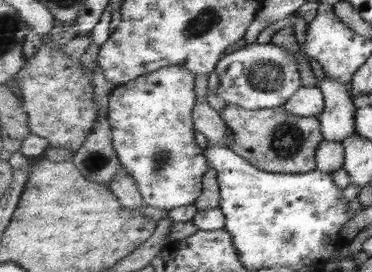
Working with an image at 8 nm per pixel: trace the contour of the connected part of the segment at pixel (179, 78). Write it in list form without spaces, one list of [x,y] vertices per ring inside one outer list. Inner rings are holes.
[[[170,65],[162,67],[156,72],[146,73],[145,75],[139,76],[136,80],[132,80],[128,84],[118,86],[110,97],[110,124],[113,128],[114,133],[114,150],[118,153],[120,158],[121,166],[124,170],[130,174],[136,180],[138,188],[141,189],[144,201],[158,210],[171,211],[174,208],[180,208],[180,206],[195,205],[202,197],[203,183],[206,177],[206,173],[209,172],[210,166],[207,157],[205,156],[205,150],[202,146],[198,146],[196,142],[196,136],[194,136],[195,122],[193,117],[194,107],[197,106],[198,92],[196,92],[196,75],[189,68],[184,65]]]

